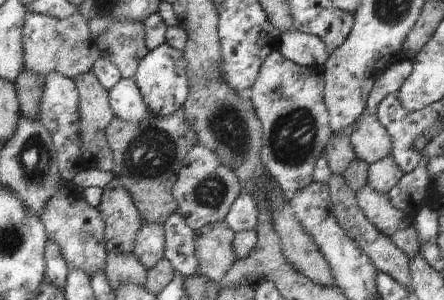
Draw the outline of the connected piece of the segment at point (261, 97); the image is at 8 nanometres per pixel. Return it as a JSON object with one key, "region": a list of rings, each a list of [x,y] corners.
{"region":[[[278,50],[270,52],[252,88],[247,93],[262,128],[261,162],[284,192],[286,201],[313,182],[313,171],[333,132],[326,109],[323,74],[316,68],[298,65]]]}

